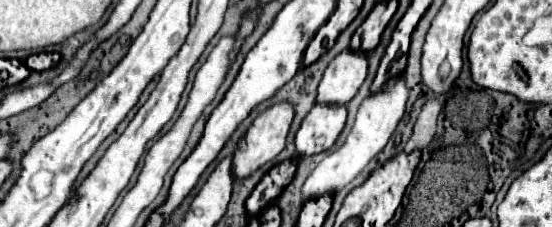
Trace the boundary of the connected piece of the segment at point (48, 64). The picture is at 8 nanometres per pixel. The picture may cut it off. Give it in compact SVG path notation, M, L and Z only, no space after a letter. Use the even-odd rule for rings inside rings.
M41 52L41 54L33 54L33 56L29 56L29 58L25 60L27 68L37 70L37 72L41 72L41 70L49 70L49 68L53 68L57 62L59 62L59 58L51 56L51 54L45 54L45 52Z

